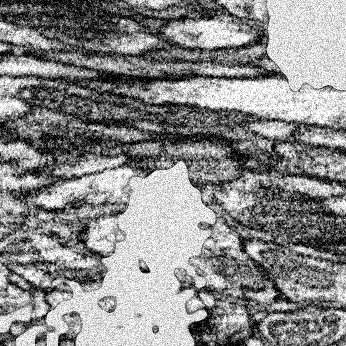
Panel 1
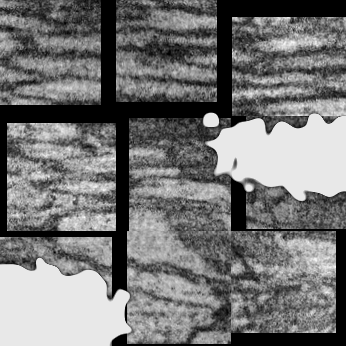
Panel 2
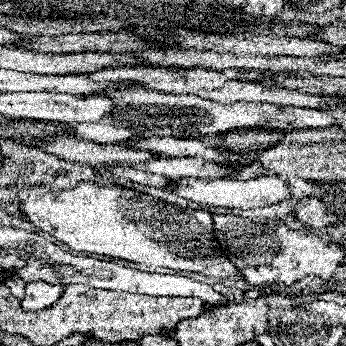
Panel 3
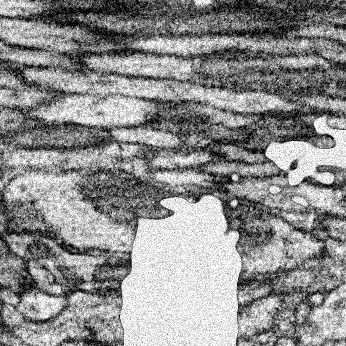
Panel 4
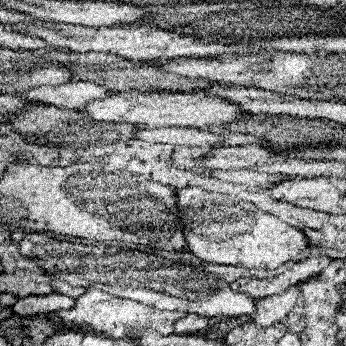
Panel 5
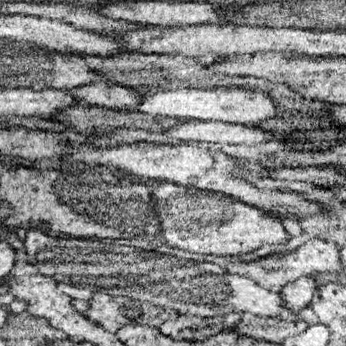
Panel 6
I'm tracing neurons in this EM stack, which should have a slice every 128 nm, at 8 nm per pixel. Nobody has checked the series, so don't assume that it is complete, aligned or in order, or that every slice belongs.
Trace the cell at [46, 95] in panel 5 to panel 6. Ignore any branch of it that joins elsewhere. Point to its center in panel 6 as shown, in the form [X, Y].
[101, 93]

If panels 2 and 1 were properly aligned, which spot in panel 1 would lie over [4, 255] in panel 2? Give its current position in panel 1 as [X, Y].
[12, 255]

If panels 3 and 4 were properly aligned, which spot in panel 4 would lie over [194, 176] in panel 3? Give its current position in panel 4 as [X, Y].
[197, 174]

